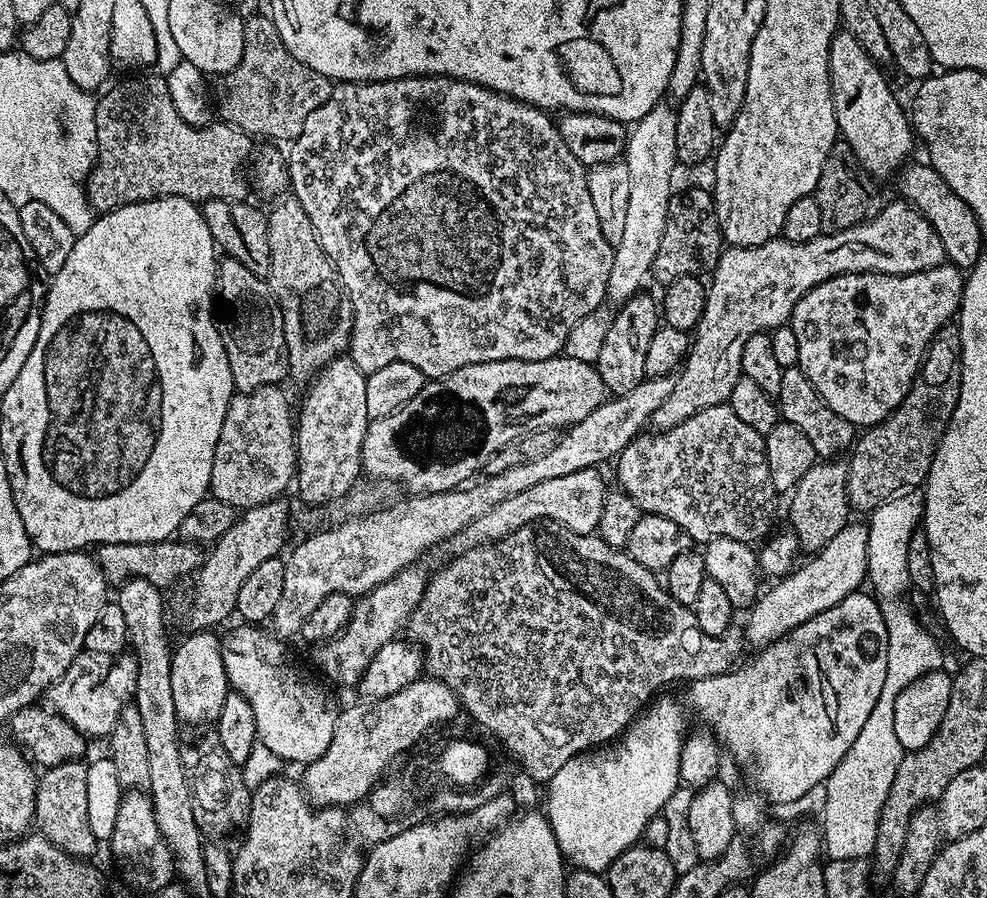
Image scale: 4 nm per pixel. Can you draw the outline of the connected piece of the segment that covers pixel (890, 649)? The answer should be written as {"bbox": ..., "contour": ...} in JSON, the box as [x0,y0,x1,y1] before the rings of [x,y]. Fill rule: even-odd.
{"bbox":[822,490,945,860],"contour":[[[909,490],[891,496],[882,506],[872,509],[866,520],[868,529],[867,583],[876,587],[875,599],[886,622],[886,682],[882,694],[866,718],[866,726],[854,738],[854,746],[846,750],[842,762],[834,766],[822,785],[824,792],[824,828],[822,852],[828,860],[862,860],[871,857],[877,837],[879,811],[894,782],[895,771],[905,754],[894,735],[894,698],[906,690],[919,676],[939,672],[945,667],[940,644],[924,629],[924,624],[908,609],[904,595],[910,592],[907,550],[913,531],[924,519],[924,493]]]}

